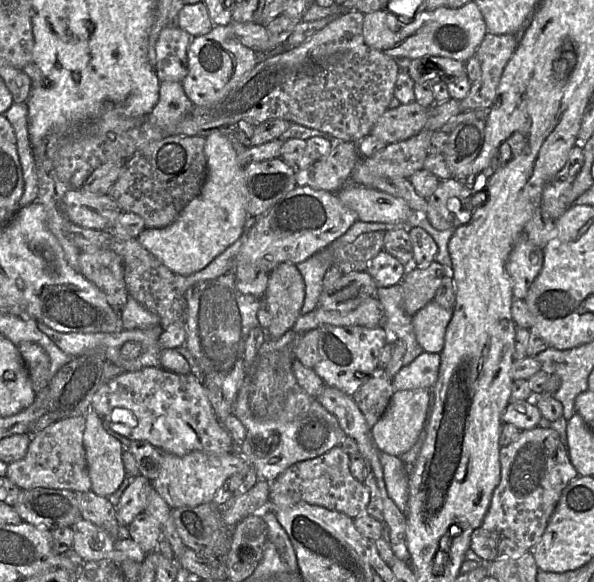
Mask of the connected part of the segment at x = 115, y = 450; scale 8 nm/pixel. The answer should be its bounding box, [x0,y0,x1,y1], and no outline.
[83,410,125,498]

